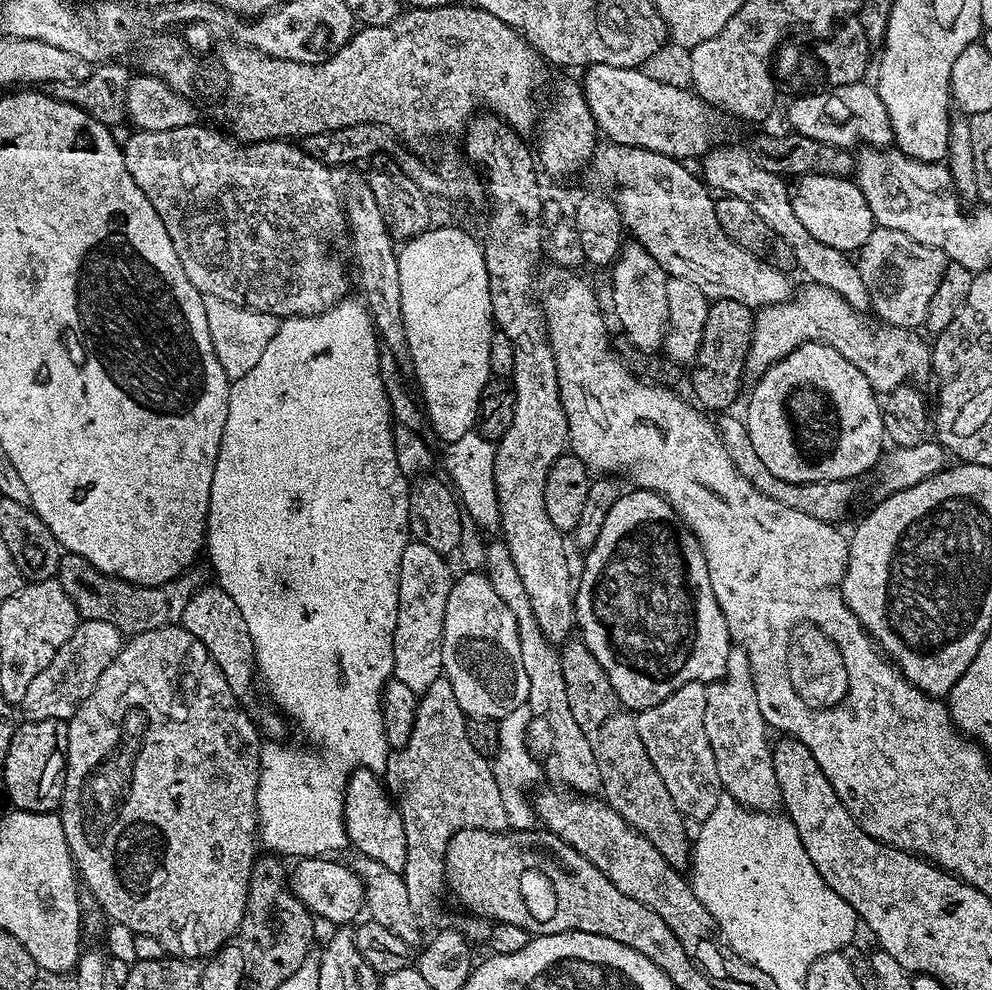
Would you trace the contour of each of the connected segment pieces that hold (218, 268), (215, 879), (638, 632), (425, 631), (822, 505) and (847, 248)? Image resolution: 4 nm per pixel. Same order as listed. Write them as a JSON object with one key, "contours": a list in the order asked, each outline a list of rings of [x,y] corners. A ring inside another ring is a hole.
{"contours":[[[[194,123],[190,126],[182,126],[178,130],[158,130],[157,132],[136,130],[131,133],[133,136],[128,141],[125,139],[122,144],[126,170],[130,170],[130,178],[138,182],[142,194],[150,198],[150,206],[158,210],[158,218],[162,218],[162,226],[166,226],[166,234],[170,234],[170,242],[174,242],[174,250],[178,250],[178,258],[186,270],[186,278],[190,278],[190,282],[194,282],[194,286],[203,295],[213,295],[239,307],[252,308],[256,312],[265,312],[279,318],[317,316],[345,299],[349,295],[348,276],[344,273],[343,262],[338,257],[332,256],[332,236],[340,236],[343,232],[345,235],[346,208],[342,203],[342,196],[340,200],[339,194],[336,193],[336,184],[332,181],[333,169],[324,164],[319,157],[311,156],[304,151],[303,147],[296,142],[267,140],[261,144],[241,144],[215,127],[200,127],[199,123]]],[[[167,624],[165,628],[146,630],[137,636],[127,637],[126,643],[114,658],[114,662],[110,662],[110,666],[106,666],[106,670],[102,670],[102,678],[98,678],[94,690],[90,690],[90,694],[82,702],[82,706],[78,706],[78,710],[72,715],[71,720],[67,721],[68,754],[64,761],[64,797],[60,799],[58,815],[62,822],[62,830],[66,834],[66,842],[70,846],[72,862],[76,865],[79,879],[82,881],[87,895],[89,892],[96,899],[97,906],[109,916],[108,920],[111,923],[128,926],[132,932],[138,935],[149,935],[150,938],[154,938],[156,942],[161,944],[169,957],[176,957],[182,960],[202,960],[213,956],[213,954],[219,952],[225,944],[231,941],[240,928],[241,922],[244,921],[244,911],[248,905],[248,887],[250,886],[252,869],[258,859],[258,851],[256,852],[256,848],[258,849],[256,797],[260,795],[262,733],[257,728],[257,721],[251,715],[248,717],[240,704],[242,704],[241,697],[236,696],[234,690],[230,688],[230,682],[226,682],[226,674],[222,674],[222,670],[218,666],[218,662],[214,662],[210,650],[206,650],[206,646],[202,646],[202,642],[198,638],[194,638],[194,634],[190,634],[190,630],[186,630],[180,624]]],[[[625,491],[612,503],[602,522],[594,546],[587,549],[585,556],[588,557],[584,560],[584,569],[581,570],[580,576],[578,572],[578,583],[574,588],[575,627],[578,629],[579,639],[587,645],[590,654],[594,654],[594,658],[598,658],[598,666],[602,666],[602,670],[606,670],[606,678],[610,678],[610,686],[614,686],[614,694],[618,694],[618,698],[625,708],[643,710],[658,706],[658,702],[670,698],[670,694],[674,694],[674,690],[686,686],[686,682],[697,680],[700,684],[710,685],[716,680],[721,680],[726,674],[726,658],[730,658],[730,650],[734,645],[730,638],[730,630],[726,626],[726,618],[714,598],[714,586],[710,586],[710,570],[706,562],[706,554],[696,535],[657,492],[631,491]]],[[[410,542],[406,546],[406,550],[402,550],[402,566],[400,567],[400,585],[398,586],[398,622],[394,626],[394,666],[392,667],[392,675],[403,685],[408,686],[410,690],[417,694],[425,692],[430,686],[434,686],[436,680],[441,679],[444,671],[444,663],[442,662],[442,638],[444,637],[444,619],[446,618],[446,598],[450,598],[450,590],[452,589],[452,581],[454,572],[448,569],[449,562],[443,555],[436,553],[430,546],[422,545],[417,542]]],[[[724,414],[719,417],[718,427],[720,437],[732,461],[738,466],[740,473],[744,475],[753,486],[758,490],[762,490],[762,494],[774,498],[774,502],[782,502],[782,506],[790,506],[794,510],[802,510],[802,514],[810,514],[819,520],[840,522],[840,519],[847,514],[848,503],[851,502],[852,495],[856,492],[855,487],[857,485],[855,483],[846,480],[831,480],[830,482],[795,484],[794,482],[786,482],[782,478],[775,476],[775,474],[770,474],[770,470],[766,470],[766,466],[762,466],[758,454],[754,454],[754,446],[748,437],[747,423],[745,423],[741,417],[739,420],[736,416],[728,415],[732,414]]],[[[811,172],[799,177],[791,185],[790,191],[798,222],[802,222],[802,226],[806,226],[806,231],[818,238],[818,242],[852,254],[863,246],[866,238],[870,238],[874,227],[870,206],[866,206],[860,185],[851,179]]]]}

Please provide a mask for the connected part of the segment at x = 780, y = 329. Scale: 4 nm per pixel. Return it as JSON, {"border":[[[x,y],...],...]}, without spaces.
{"border":[[[811,282],[805,283],[805,285],[801,292],[799,289],[791,298],[783,300],[780,304],[768,304],[755,313],[752,321],[752,341],[744,363],[745,373],[749,377],[763,376],[768,367],[777,364],[782,358],[786,358],[786,354],[790,354],[798,346],[825,344],[838,350],[838,354],[842,354],[842,358],[846,358],[846,362],[854,362],[854,366],[858,366],[858,370],[862,370],[862,374],[866,374],[870,386],[878,394],[886,394],[909,382],[920,382],[916,380],[924,380],[927,376],[929,379],[932,372],[932,349],[929,341],[926,342],[919,336],[921,334],[919,331],[910,328],[895,328],[892,324],[883,322],[877,323],[878,326],[875,328],[867,320],[869,317],[865,313],[860,312],[857,308],[851,308],[841,296],[834,294],[834,290]]]}

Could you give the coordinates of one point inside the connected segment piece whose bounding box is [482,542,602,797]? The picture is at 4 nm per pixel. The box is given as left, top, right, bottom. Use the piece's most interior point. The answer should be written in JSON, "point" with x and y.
{"point":[572,763]}

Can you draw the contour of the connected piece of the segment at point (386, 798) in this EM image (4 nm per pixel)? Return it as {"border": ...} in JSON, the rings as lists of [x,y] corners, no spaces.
{"border":[[[356,768],[351,773],[344,789],[343,816],[347,841],[356,846],[355,851],[359,855],[370,857],[390,870],[403,873],[406,862],[405,826],[400,812],[377,773],[369,768]]]}

